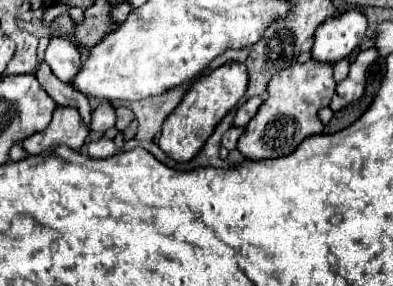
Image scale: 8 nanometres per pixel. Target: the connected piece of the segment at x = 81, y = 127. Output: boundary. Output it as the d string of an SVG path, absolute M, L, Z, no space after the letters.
M57 108L51 124L43 132L29 136L21 146L27 150L27 154L41 154L59 144L67 144L73 150L81 150L87 134L89 128L75 108Z

